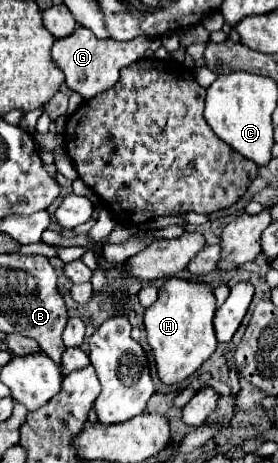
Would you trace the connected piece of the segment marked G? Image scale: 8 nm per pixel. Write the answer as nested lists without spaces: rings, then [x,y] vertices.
[[[75,29],[73,35],[69,35],[67,39],[55,41],[51,57],[53,63],[65,73],[65,85],[73,91],[79,93],[83,97],[83,101],[93,99],[95,95],[111,89],[117,81],[119,81],[119,71],[139,59],[143,59],[147,49],[157,49],[161,47],[159,39],[151,39],[151,37],[135,37],[133,41],[97,41],[97,37],[93,37],[93,33],[89,33],[89,29]]]

